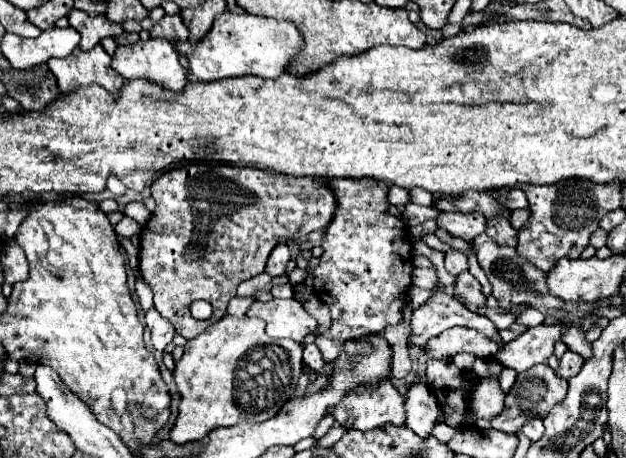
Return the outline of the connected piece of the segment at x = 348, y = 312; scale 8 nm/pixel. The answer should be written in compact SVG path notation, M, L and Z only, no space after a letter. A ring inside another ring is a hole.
M335 178L329 182L329 186L333 188L337 198L337 210L323 240L325 252L321 256L319 266L315 268L315 296L329 306L333 318L331 328L315 340L327 364L331 364L339 356L341 346L347 340L359 338L363 334L381 334L387 326L403 322L403 308L407 304L407 290L411 286L411 272L413 272L413 250L407 226L399 216L387 214L389 186L385 182L369 178L363 180Z

